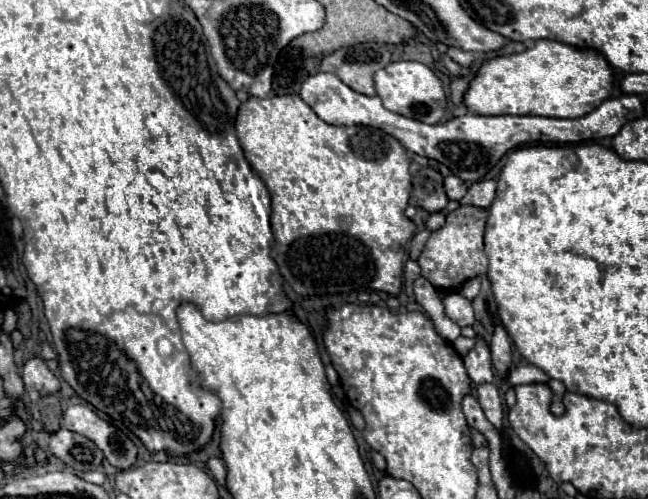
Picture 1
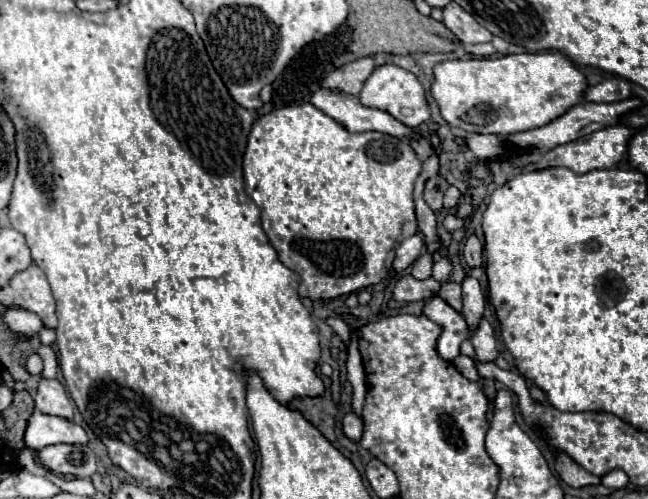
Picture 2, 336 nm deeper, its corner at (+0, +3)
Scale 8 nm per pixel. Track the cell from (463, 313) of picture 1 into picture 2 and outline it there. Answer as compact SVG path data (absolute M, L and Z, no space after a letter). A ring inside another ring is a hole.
M435 296L425 308L423 314L427 314L435 324L439 324L441 334L437 340L437 352L443 360L453 360L459 356L459 344L469 338L467 324L463 316L453 310L443 298Z

